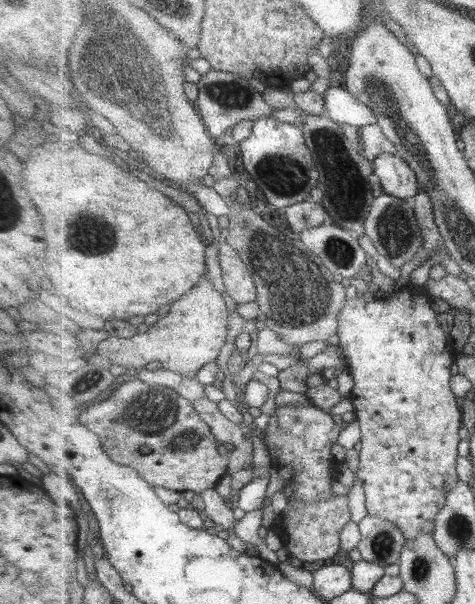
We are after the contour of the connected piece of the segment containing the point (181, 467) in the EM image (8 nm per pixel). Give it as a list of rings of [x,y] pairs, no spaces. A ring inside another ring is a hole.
[[[137,378],[129,379],[113,392],[107,401],[99,403],[94,401],[89,403],[91,406],[86,405],[85,416],[80,420],[89,430],[100,436],[101,444],[104,444],[104,448],[115,462],[138,470],[140,476],[153,488],[163,487],[179,493],[192,491],[197,495],[205,490],[216,489],[227,475],[229,460],[225,454],[219,454],[217,450],[219,442],[215,433],[198,415],[193,403],[182,398],[171,387],[149,385]]]

